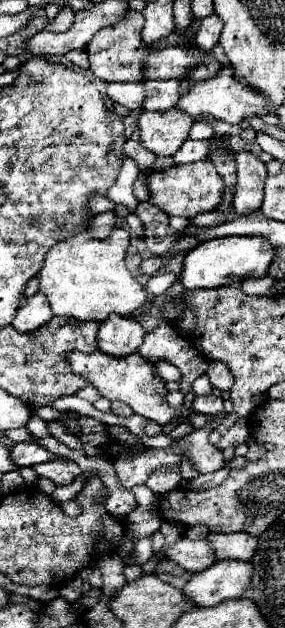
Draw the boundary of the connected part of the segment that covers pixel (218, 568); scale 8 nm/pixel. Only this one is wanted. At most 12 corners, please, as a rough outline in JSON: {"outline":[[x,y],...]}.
{"outline":[[218,560],[182,592],[196,606],[240,598],[252,582],[246,560]]}

